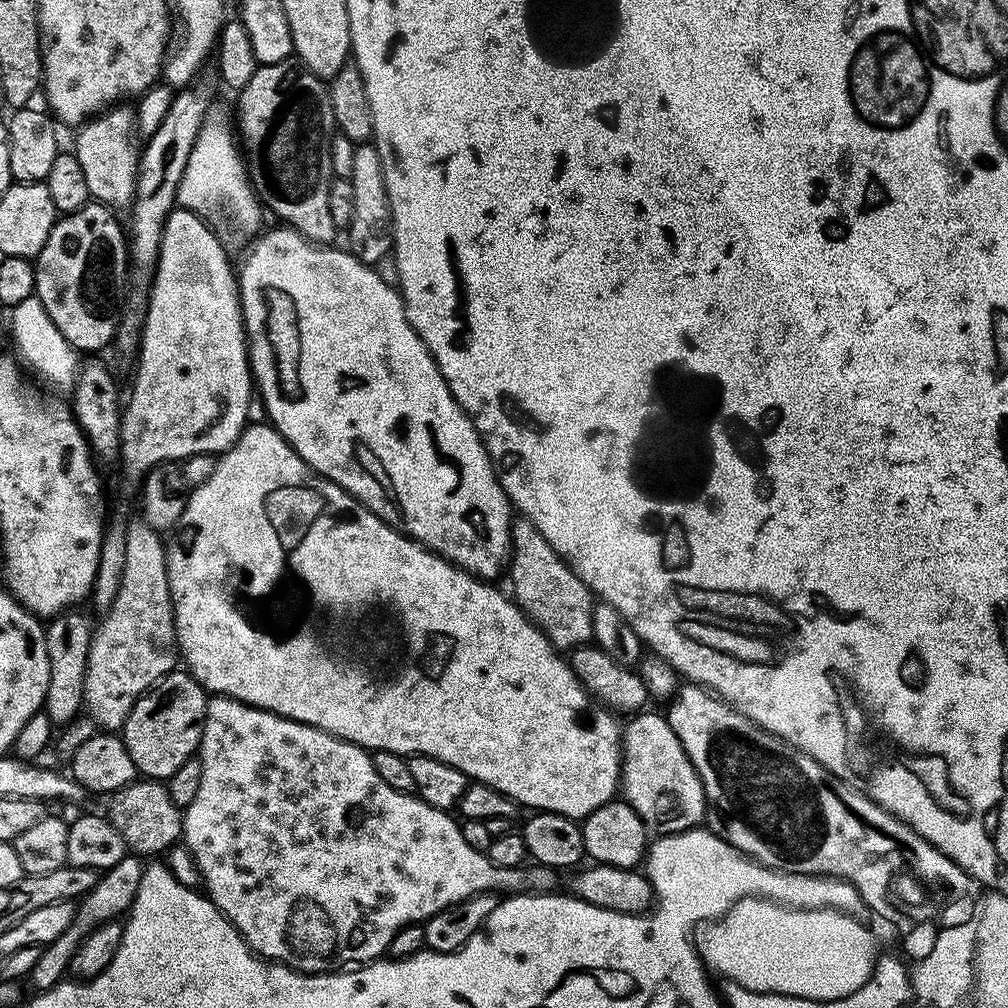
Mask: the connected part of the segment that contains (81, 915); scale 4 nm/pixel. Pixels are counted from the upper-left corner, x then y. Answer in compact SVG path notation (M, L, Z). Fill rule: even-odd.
M129 854L124 856L116 866L107 869L101 875L95 887L77 905L76 914L71 920L70 926L54 942L41 949L38 962L35 963L26 980L27 984L29 983L34 988L33 991L41 992L58 984L68 972L69 963L77 952L78 946L84 941L86 934L92 932L100 924L117 919L131 907L136 899L138 886L141 884L143 869L144 864L141 857Z

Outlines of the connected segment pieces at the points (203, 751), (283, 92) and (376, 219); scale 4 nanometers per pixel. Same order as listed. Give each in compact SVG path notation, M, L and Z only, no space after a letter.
M213 695L208 702L208 709L204 715L204 729L202 730L202 738L198 749L198 759L202 766L202 782L198 786L198 795L194 797L194 802L190 802L188 808L183 809L184 830L182 833L183 847L188 849L192 856L196 868L199 872L199 883L202 885L203 891L215 908L218 909L229 922L236 927L238 934L248 943L248 947L256 953L257 956L265 957L273 962L279 962L289 966L295 965L295 960L304 960L303 967L308 970L316 970L321 967L320 960L328 960L333 956L334 959L340 960L345 956L348 960L356 960L352 962L371 962L381 959L387 953L390 946L390 938L394 938L394 934L398 934L398 930L402 930L407 924L423 924L425 920L436 916L440 912L444 912L453 904L461 904L464 900L469 900L472 896L481 894L501 894L500 892L548 892L556 884L557 869L545 868L541 866L519 866L517 868L500 868L493 862L488 855L478 850L470 850L470 846L466 842L466 838L462 838L462 830L457 821L452 821L447 811L442 808L430 806L424 800L415 794L407 792L399 792L394 790L394 786L386 786L386 782L382 782L382 778L378 778L378 770L374 770L374 762L371 755L365 749L359 748L358 745L352 744L349 740L340 740L336 736L332 736L329 732L324 732L320 728L315 728L309 724L303 724L297 720L291 720L285 716L280 716L277 712L267 712L264 708L255 708L253 704L244 704L240 700L232 700L228 696Z
M296 62L262 64L257 67L254 78L250 78L250 82L239 89L237 96L240 96L236 100L236 124L240 127L238 140L246 157L252 191L261 205L267 211L269 208L280 219L277 221L283 222L314 244L331 245L335 241L332 239L338 235L330 214L330 188L334 177L331 148L336 123L325 81Z
M375 143L357 144L353 150L353 172L350 177L354 188L354 208L352 221L346 227L347 247L352 255L362 263L374 265L383 256L392 252L392 211L388 205L388 195L384 178L386 169L380 161L380 152Z

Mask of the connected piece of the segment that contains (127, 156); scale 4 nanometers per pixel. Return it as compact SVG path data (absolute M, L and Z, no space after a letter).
M112 106L93 116L77 131L81 132L77 134L76 145L74 145L78 163L82 165L86 177L89 197L95 203L105 204L117 214L127 213L132 207L132 201L136 199L136 173L140 171L140 153L142 151L141 145L139 143L136 145L138 129L133 109L120 107L124 106Z

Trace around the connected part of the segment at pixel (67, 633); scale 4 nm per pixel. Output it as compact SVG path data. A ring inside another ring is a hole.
M68 610L55 617L47 625L44 634L46 650L49 651L50 680L43 711L47 712L56 726L63 726L77 719L84 708L84 679L94 628L91 623L88 625L88 620L82 613L76 611L80 610Z

